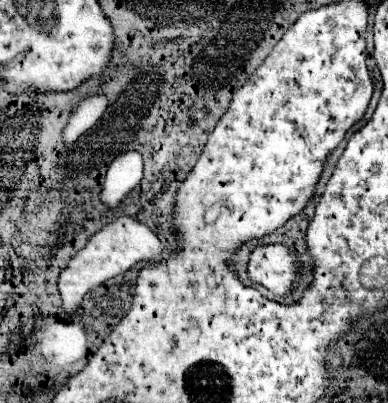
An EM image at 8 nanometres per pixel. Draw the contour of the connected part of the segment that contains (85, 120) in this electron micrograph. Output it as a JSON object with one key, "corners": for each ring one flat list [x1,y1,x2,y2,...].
{"corners":[[96,94,96,96,90,96,86,98,70,116,66,128,64,128,64,144,70,146,74,144,84,132,88,132,100,118,102,114,106,112,106,106,108,106,108,98,104,94]]}

